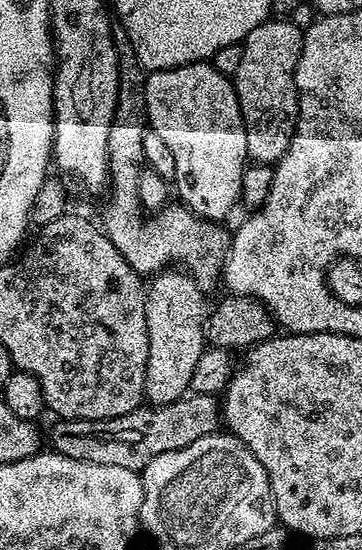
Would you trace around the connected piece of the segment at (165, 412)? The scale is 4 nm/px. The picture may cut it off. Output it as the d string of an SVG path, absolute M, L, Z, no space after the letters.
M188 394L182 396L180 400L175 400L171 404L160 404L158 406L140 406L135 412L130 412L124 416L117 418L109 418L108 420L61 420L56 419L55 425L51 428L51 444L50 451L60 452L65 458L77 458L81 462L97 462L101 466L125 466L129 470L139 472L149 462L153 462L153 458L157 458L157 454L165 454L169 450L181 450L185 446L189 446L189 442L197 442L197 438L202 436L214 436L221 428L221 404L215 396L206 396L205 394Z

